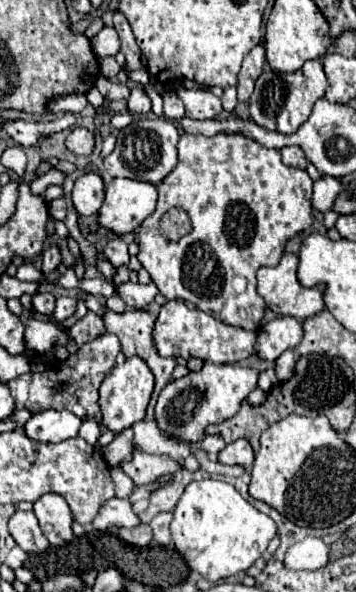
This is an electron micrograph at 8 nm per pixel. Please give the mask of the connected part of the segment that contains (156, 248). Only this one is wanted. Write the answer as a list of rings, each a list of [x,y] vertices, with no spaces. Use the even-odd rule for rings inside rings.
[[[183,134],[179,138],[179,164],[157,186],[157,210],[139,226],[137,258],[167,300],[183,300],[187,306],[199,308],[217,320],[255,332],[261,326],[265,310],[265,300],[257,294],[255,274],[261,266],[277,266],[287,240],[311,226],[311,190],[313,180],[305,170],[285,166],[279,150],[265,148],[259,142],[253,142],[253,138],[245,138],[245,134]],[[169,208],[183,208],[191,220],[191,232],[177,242],[167,240],[159,232],[159,220]],[[235,278],[245,278],[243,292],[235,290]]]

